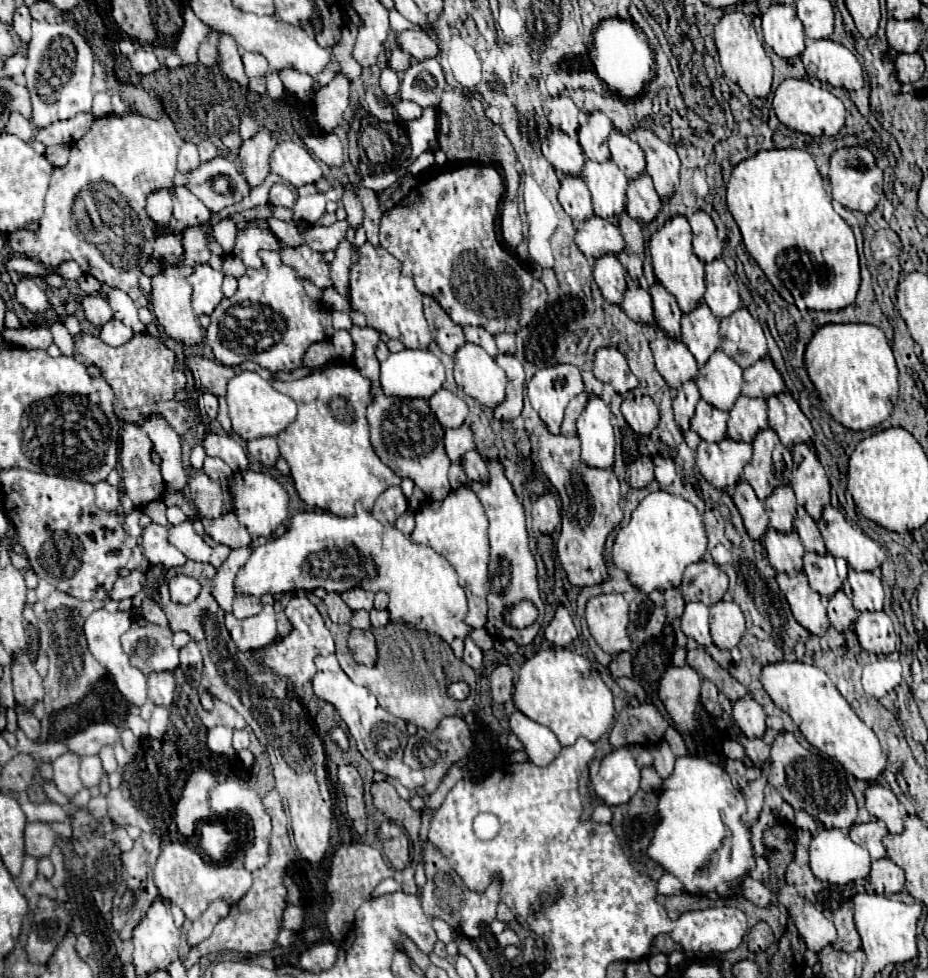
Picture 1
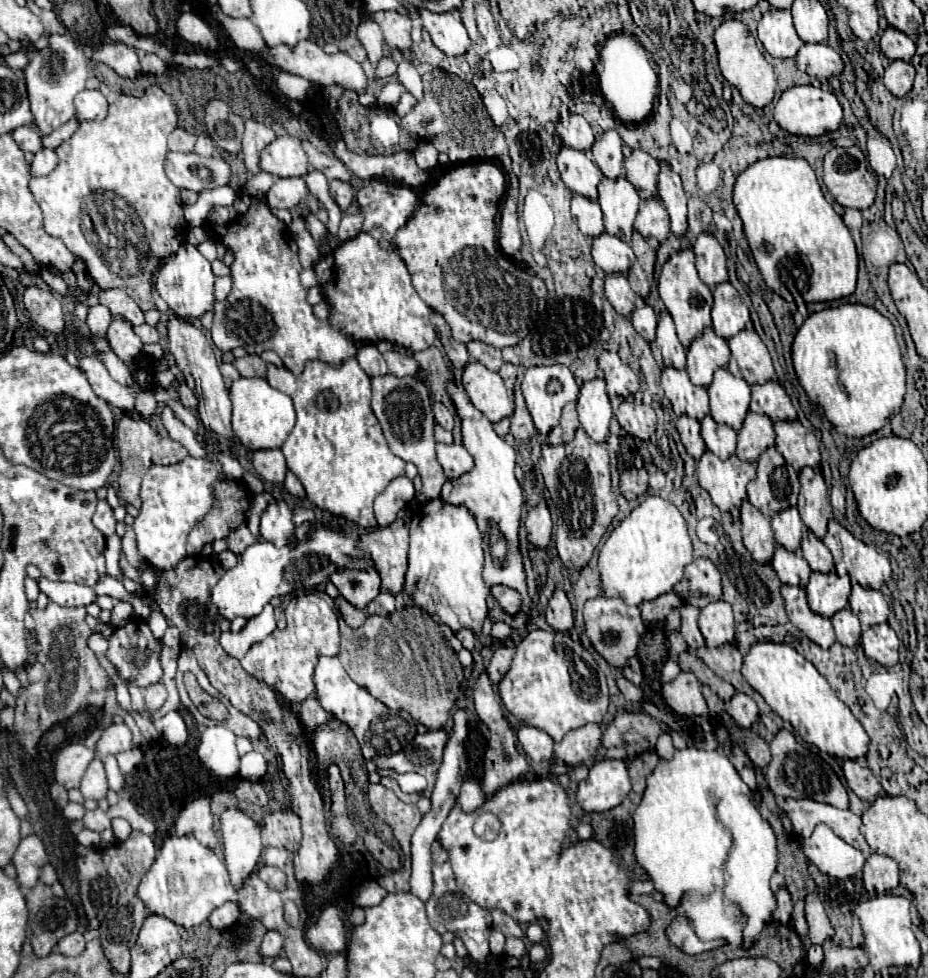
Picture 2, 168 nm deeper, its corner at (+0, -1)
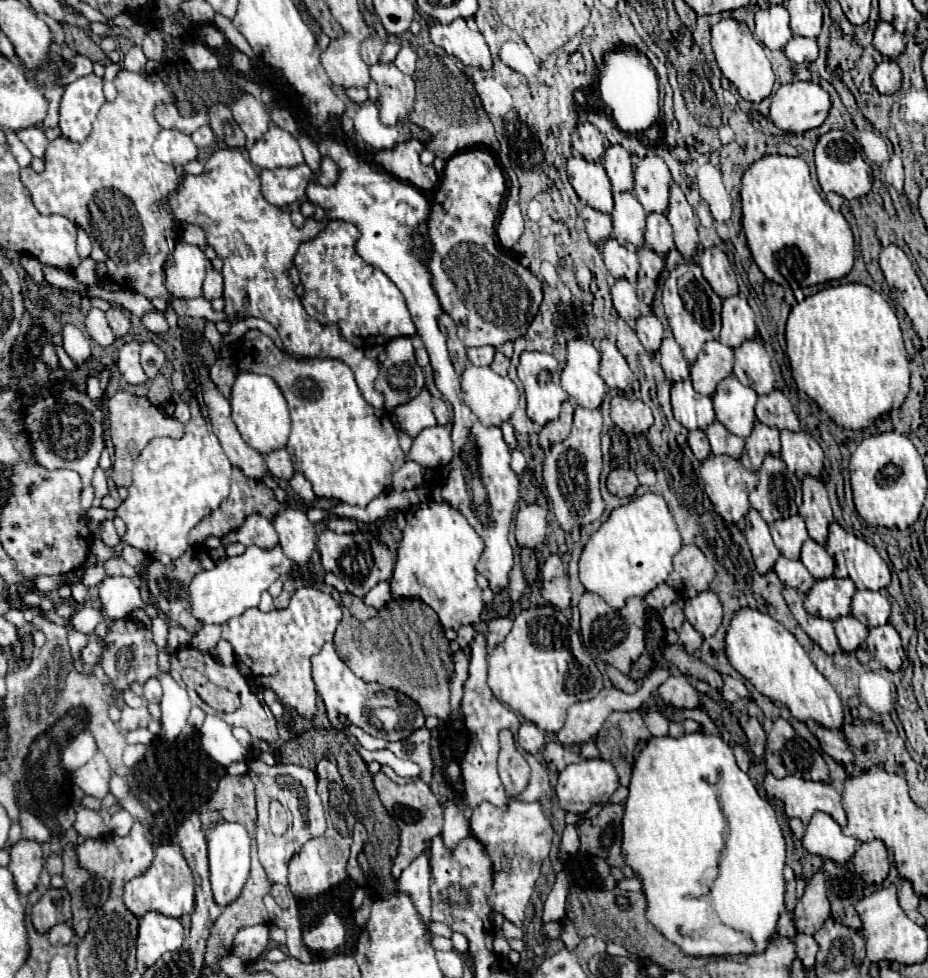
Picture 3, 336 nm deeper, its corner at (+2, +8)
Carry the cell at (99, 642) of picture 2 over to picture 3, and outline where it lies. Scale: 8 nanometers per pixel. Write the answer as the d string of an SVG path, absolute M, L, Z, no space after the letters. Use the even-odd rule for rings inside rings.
M83 607L83 609L79 609L77 611L77 615L71 619L71 623L73 623L73 627L77 629L77 631L81 631L81 633L93 633L95 631L95 627L101 623L105 619L105 615L103 615L103 611L101 609L97 609L97 607Z

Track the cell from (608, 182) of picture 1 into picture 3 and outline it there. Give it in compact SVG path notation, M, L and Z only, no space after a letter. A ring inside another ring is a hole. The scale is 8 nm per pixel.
M613 191L613 199L613 237L617 237L617 241L621 241L627 249L637 251L637 245L643 245L645 209L641 209L633 191Z

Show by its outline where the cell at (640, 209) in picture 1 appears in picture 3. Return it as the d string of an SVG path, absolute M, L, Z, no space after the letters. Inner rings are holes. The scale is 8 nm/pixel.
M647 213L647 225L645 225L645 245L649 245L655 253L661 253L661 257L675 247L673 243L673 231L669 221L663 213Z

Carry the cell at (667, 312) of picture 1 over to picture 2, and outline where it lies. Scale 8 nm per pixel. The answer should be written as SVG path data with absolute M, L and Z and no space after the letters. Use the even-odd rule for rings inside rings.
M661 314L661 318L659 318L655 344L661 350L665 366L673 366L677 370L685 370L685 348L681 346L679 338L675 334L675 324L673 324L669 314Z

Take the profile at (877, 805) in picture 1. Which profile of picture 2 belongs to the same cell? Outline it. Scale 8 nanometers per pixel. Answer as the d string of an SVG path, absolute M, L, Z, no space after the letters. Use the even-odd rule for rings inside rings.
M843 760L841 762L843 776L849 784L849 788L865 802L873 802L877 796L883 796L883 788L879 780L871 774L871 770L865 766L863 760Z

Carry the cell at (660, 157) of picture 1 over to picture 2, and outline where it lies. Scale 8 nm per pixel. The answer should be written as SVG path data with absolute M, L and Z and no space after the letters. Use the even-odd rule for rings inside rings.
M661 164L659 172L659 198L671 216L671 234L683 238L687 232L687 198L681 178L667 164Z

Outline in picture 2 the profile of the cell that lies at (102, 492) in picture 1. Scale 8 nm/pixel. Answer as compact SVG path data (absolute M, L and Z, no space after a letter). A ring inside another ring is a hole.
M101 500L99 504L97 504L97 510L95 510L95 514L93 514L93 524L95 524L95 528L97 530L101 530L101 534L105 536L105 538L109 538L111 534L115 534L115 518L113 518L113 512L111 512L111 506L105 502L105 500Z

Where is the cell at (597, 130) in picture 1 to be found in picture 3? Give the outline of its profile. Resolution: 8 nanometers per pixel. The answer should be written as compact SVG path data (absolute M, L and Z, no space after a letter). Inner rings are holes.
M619 143L607 145L605 155L603 155L603 165L611 179L613 189L633 189L631 153L625 151Z

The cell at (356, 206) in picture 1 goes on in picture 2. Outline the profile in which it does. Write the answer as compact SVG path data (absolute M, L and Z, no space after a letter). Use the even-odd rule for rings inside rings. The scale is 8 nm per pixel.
M331 180L329 182L329 194L339 204L341 210L347 210L351 206L351 202L353 202L353 190L351 190L351 184L349 182Z

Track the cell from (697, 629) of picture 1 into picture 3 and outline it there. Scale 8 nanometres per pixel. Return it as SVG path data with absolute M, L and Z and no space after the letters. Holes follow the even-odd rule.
M683 621L681 629L679 629L679 639L681 639L681 643L685 645L685 649L687 649L689 653L697 653L699 645L701 645L701 641L703 641L703 637L693 629L693 625L691 625L689 621Z

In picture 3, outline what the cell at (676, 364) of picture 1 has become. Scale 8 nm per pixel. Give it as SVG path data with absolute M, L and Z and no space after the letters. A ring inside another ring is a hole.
M677 381L671 385L671 405L675 419L685 429L705 429L715 419L711 397L697 393L691 381Z

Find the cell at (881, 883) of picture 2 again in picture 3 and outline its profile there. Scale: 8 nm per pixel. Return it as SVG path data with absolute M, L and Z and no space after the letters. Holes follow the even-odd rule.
M883 841L863 843L853 857L853 865L865 883L881 885L889 875L889 867L891 867L889 851L883 845Z

